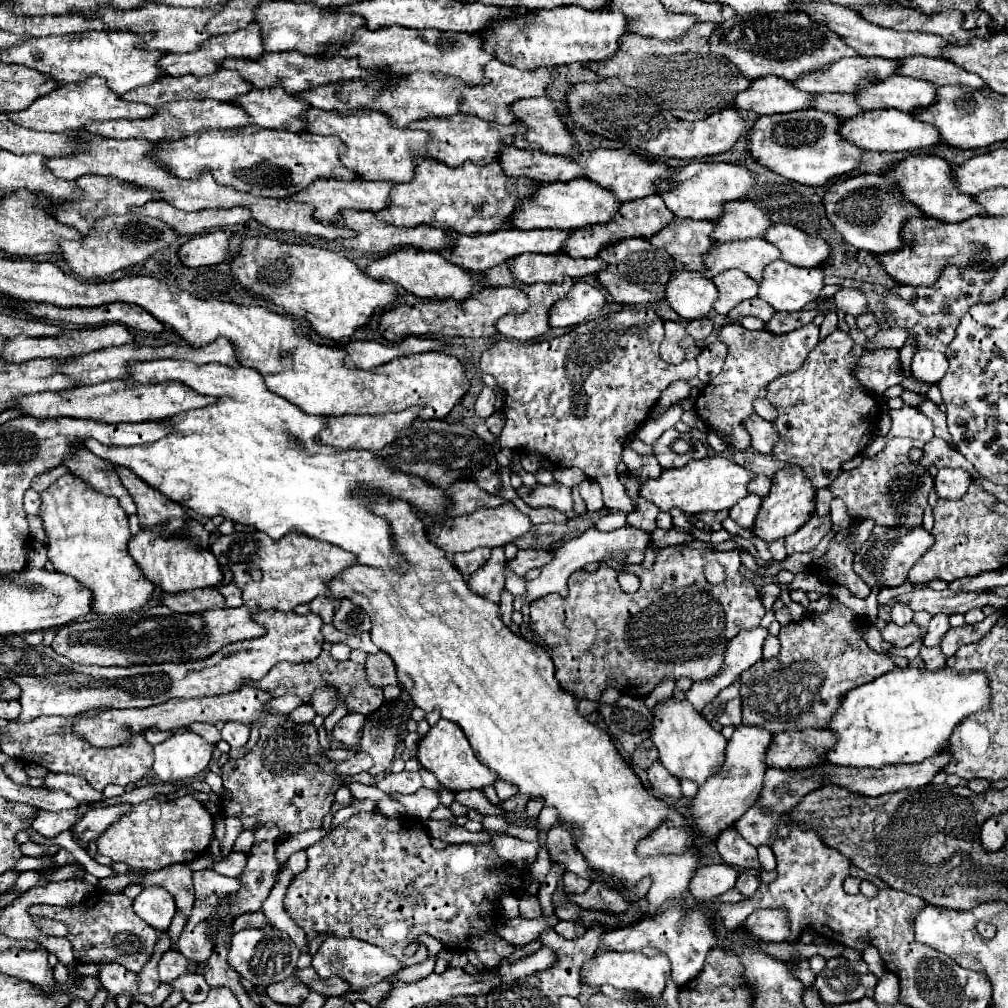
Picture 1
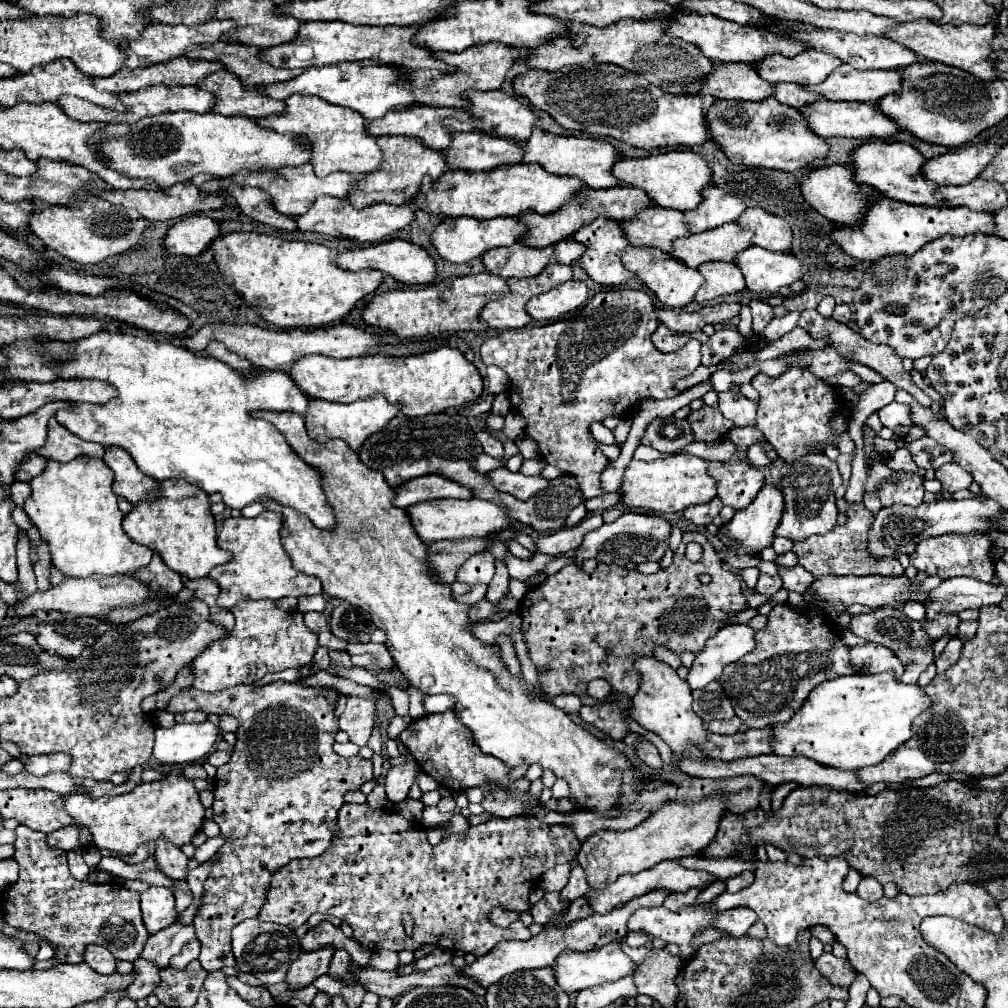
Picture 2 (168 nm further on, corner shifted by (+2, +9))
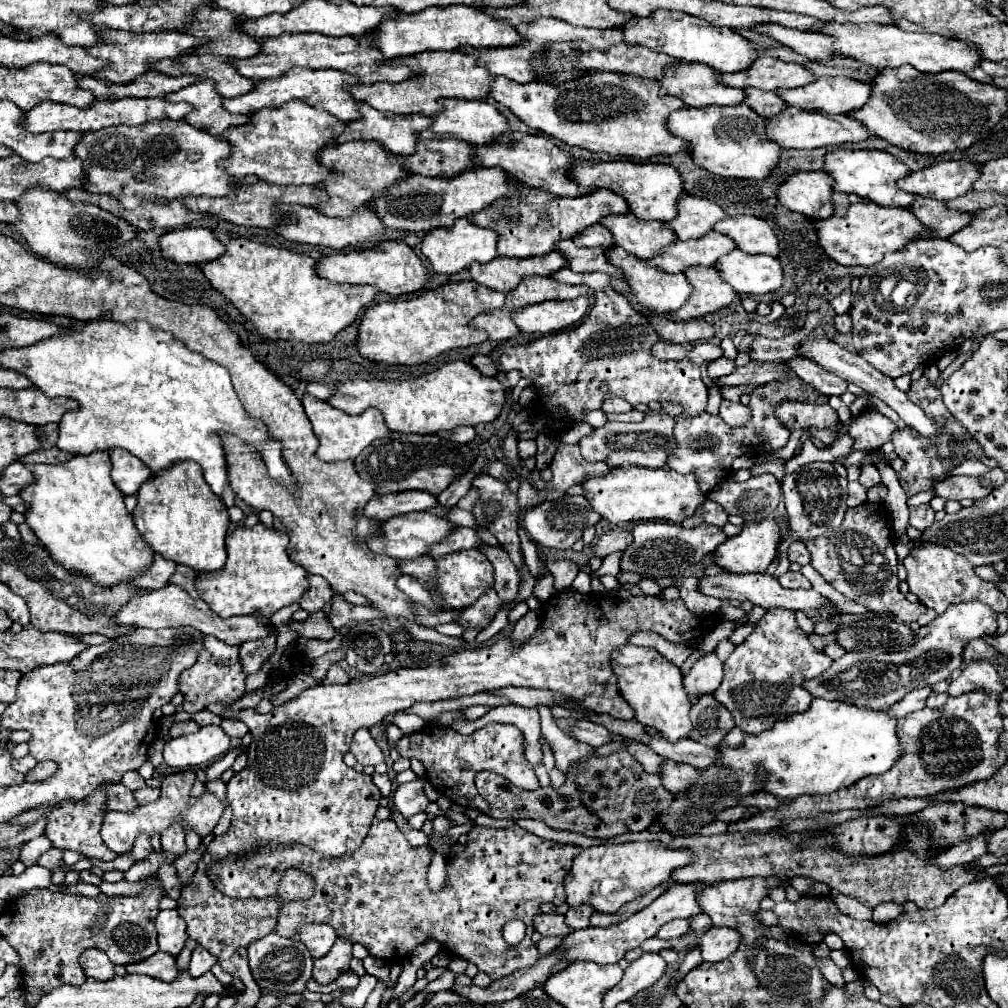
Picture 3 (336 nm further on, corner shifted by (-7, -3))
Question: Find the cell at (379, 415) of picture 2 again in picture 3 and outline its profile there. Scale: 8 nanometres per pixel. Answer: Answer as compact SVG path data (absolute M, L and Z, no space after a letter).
M305 394L301 398L301 402L303 402L307 418L313 424L313 432L319 438L319 448L317 448L317 458L319 460L325 460L325 462L355 460L357 454L361 454L373 440L385 438L389 434L389 428L387 428L385 420L383 420L383 416L377 408L367 408L359 416L351 416L351 414L345 414L345 412L329 406L327 402L309 396L309 394Z

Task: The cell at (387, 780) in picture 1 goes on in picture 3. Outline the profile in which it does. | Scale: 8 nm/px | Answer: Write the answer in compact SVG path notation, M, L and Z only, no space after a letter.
M419 776L417 780L409 782L409 784L401 784L395 794L393 794L393 806L399 814L403 814L405 818L411 818L417 812L425 812L425 808L429 806L429 800L425 796L425 782L427 778Z

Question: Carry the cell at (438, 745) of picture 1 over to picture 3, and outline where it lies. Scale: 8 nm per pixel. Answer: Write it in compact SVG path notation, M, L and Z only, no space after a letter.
M433 724L423 728L421 732L403 736L397 748L403 758L417 758L425 766L427 778L439 794L447 796L449 800L453 800L463 808L477 808L483 814L489 812L489 802L477 792L473 784L475 774L481 770L497 772L523 790L539 788L539 780L535 772L527 766L527 760L523 756L523 734L513 724L487 724L481 730L475 730L473 734L467 736L459 734L449 726Z

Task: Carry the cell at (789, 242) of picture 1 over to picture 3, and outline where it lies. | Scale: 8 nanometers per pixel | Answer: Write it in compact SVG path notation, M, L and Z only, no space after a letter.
M729 216L715 224L715 230L733 238L739 250L747 254L779 256L779 240L767 220L755 216Z

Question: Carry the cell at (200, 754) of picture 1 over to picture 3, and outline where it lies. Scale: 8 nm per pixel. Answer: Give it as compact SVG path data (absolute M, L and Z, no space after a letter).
M203 726L195 734L185 734L179 738L171 738L165 744L165 764L177 770L195 770L195 766L205 766L217 758L221 758L229 750L229 736L219 726Z

